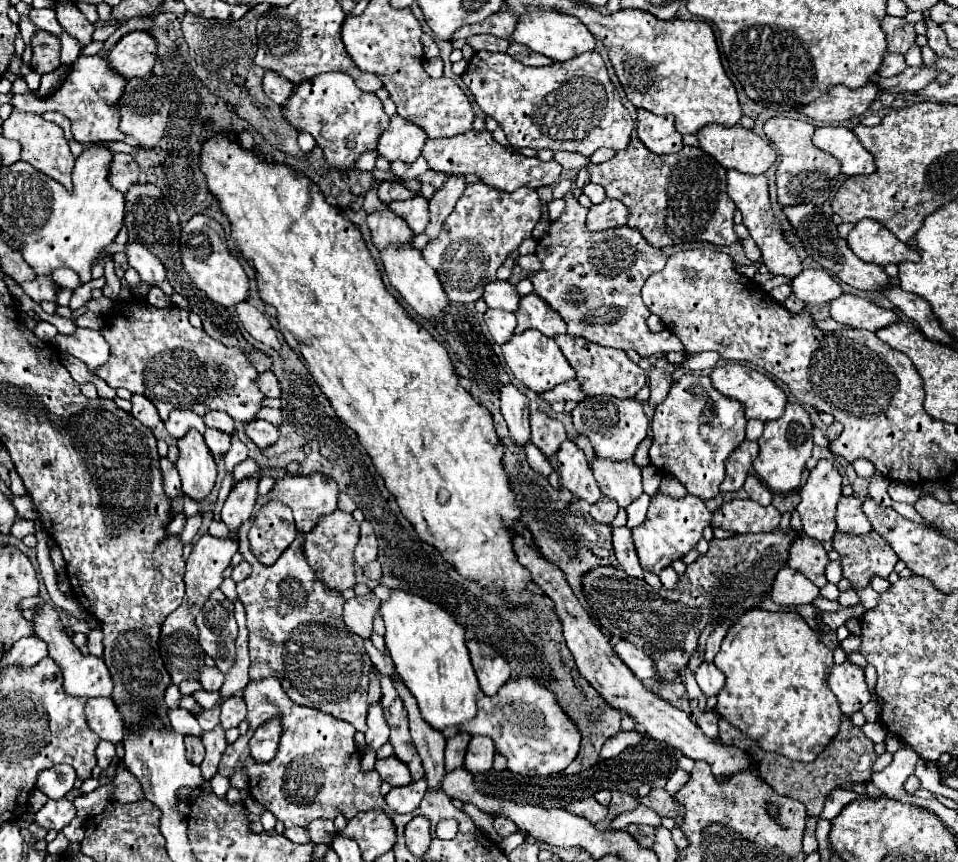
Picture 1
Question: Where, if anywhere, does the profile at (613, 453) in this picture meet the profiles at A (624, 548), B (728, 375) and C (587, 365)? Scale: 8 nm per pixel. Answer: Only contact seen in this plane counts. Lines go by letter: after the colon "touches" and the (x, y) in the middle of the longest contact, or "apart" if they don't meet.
A: apart
B: apart
C: touches (610, 396)

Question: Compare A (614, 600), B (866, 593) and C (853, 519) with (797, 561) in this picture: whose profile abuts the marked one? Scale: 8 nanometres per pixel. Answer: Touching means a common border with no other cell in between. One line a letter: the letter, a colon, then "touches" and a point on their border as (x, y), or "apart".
A: touches (790, 548)
B: apart
C: apart

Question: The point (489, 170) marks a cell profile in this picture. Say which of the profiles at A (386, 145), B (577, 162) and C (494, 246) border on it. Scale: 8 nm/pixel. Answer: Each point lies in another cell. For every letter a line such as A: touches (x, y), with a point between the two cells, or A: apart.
A: touches (422, 147)
B: touches (558, 162)
C: touches (506, 191)

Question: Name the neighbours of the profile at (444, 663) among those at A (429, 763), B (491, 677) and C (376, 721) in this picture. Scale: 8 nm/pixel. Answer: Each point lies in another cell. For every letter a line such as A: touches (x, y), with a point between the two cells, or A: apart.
A: touches (416, 702)
B: touches (473, 667)
C: apart

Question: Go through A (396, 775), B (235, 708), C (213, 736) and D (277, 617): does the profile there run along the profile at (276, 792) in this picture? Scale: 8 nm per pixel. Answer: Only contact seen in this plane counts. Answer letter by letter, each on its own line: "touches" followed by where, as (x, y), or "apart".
A: touches (378, 774)
B: touches (246, 707)
C: touches (221, 758)
D: touches (303, 704)

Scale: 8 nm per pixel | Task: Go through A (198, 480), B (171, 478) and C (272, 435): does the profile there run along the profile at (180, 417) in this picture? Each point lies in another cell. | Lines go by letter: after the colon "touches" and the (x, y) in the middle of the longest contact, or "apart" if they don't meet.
A: touches (191, 430)
B: apart
C: apart

